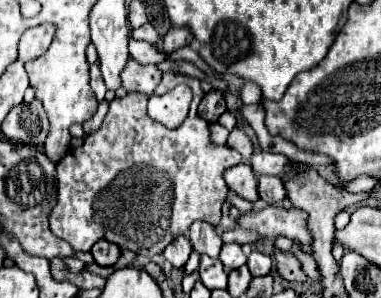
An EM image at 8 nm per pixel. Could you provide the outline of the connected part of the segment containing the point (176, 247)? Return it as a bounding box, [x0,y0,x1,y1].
[162,235,192,269]

